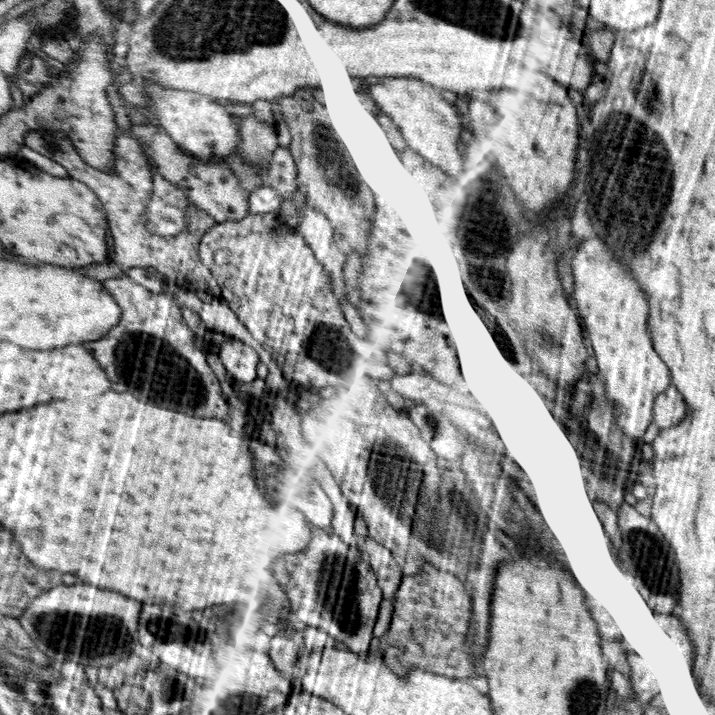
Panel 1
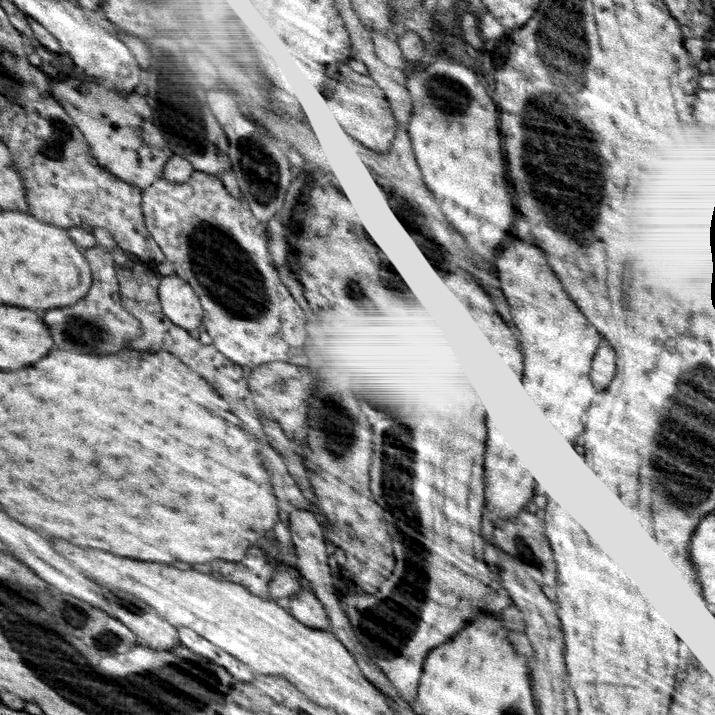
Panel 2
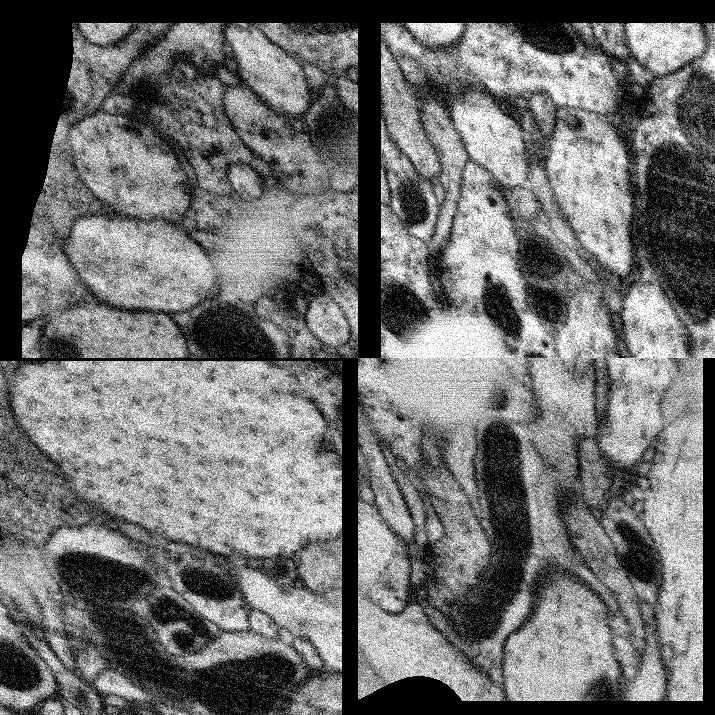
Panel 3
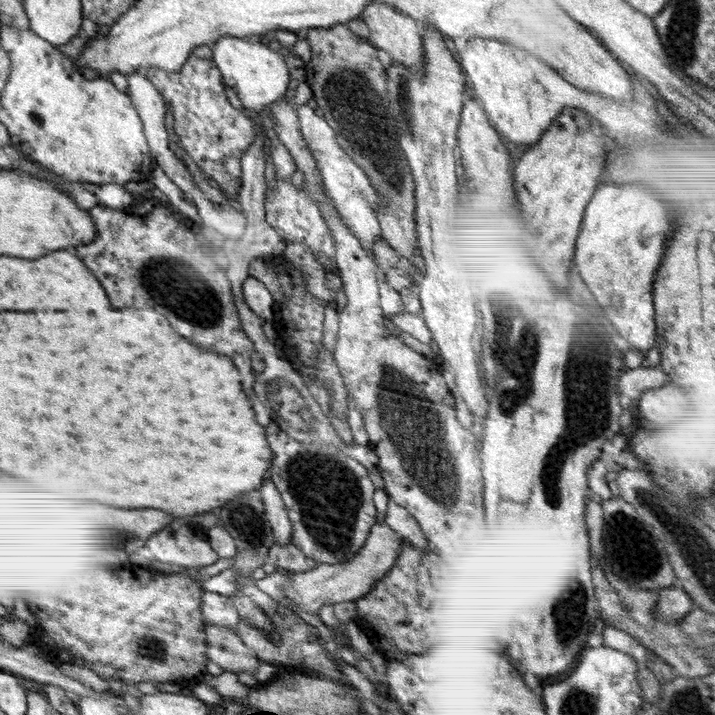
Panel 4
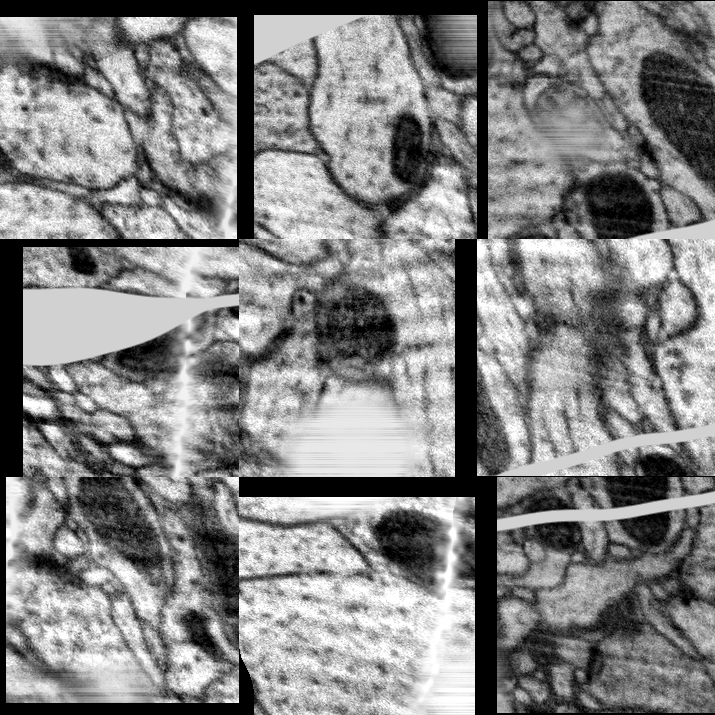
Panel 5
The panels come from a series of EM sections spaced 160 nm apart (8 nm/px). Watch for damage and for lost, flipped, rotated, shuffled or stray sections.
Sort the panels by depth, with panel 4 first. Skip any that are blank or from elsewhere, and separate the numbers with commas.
4, 5, 1, 3, 2

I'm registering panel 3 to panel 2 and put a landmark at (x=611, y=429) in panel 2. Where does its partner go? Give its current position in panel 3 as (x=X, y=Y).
(x=677, y=456)

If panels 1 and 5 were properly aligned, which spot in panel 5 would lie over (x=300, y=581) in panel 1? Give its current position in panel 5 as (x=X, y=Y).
(x=605, y=491)

